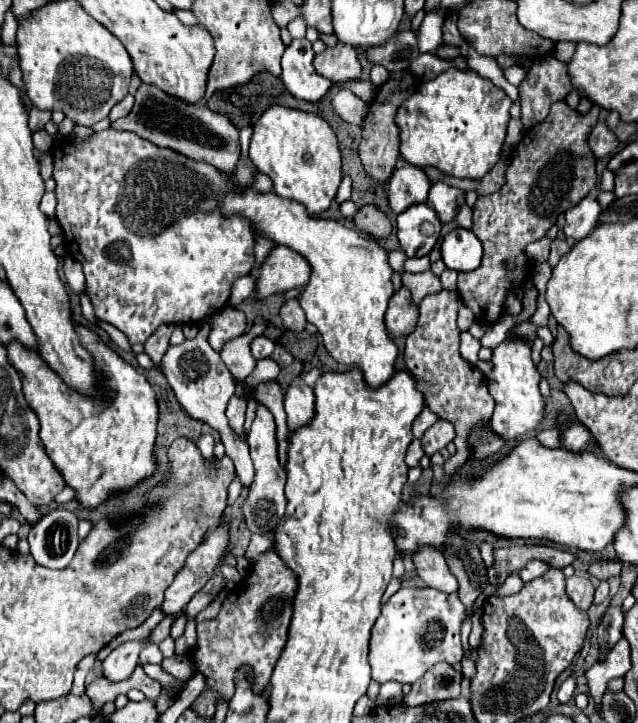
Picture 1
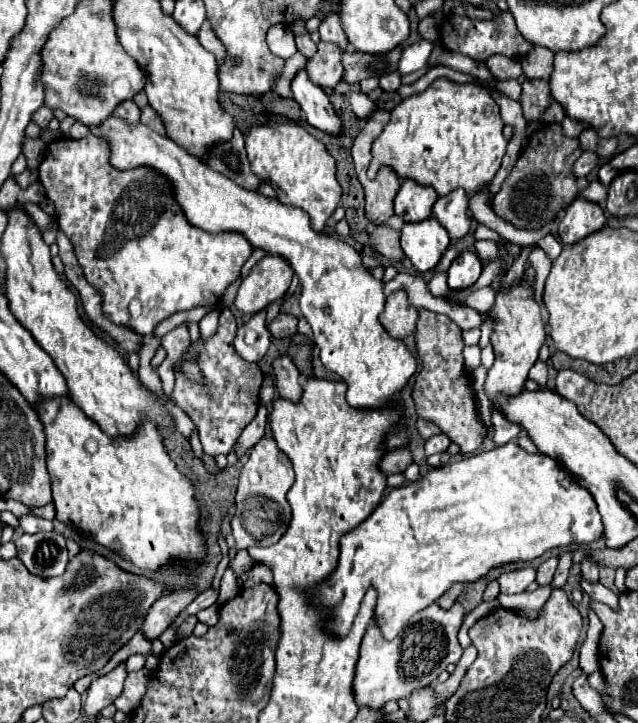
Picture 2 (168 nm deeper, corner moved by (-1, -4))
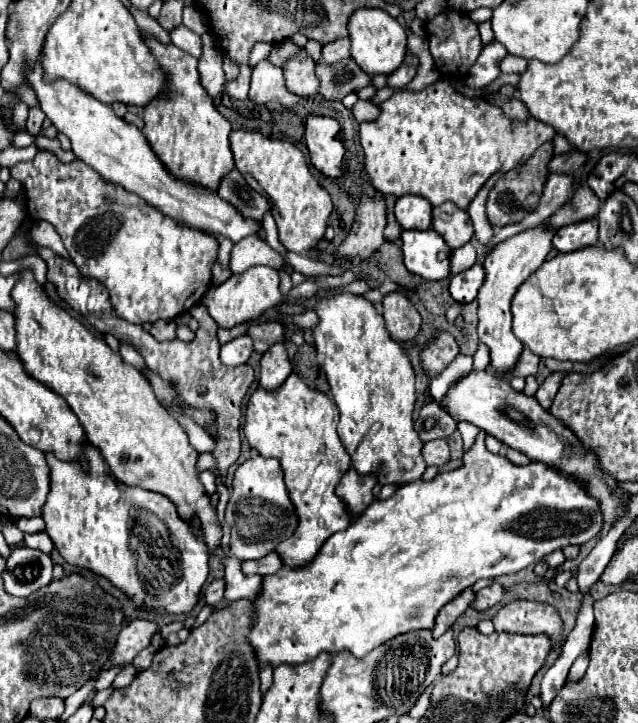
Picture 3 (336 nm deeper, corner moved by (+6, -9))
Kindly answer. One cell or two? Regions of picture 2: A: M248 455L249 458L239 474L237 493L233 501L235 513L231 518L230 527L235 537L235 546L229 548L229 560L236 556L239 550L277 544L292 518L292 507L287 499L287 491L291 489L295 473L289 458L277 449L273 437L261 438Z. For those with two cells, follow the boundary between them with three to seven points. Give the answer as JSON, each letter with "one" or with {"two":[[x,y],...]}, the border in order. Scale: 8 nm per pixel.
{"A":"one"}

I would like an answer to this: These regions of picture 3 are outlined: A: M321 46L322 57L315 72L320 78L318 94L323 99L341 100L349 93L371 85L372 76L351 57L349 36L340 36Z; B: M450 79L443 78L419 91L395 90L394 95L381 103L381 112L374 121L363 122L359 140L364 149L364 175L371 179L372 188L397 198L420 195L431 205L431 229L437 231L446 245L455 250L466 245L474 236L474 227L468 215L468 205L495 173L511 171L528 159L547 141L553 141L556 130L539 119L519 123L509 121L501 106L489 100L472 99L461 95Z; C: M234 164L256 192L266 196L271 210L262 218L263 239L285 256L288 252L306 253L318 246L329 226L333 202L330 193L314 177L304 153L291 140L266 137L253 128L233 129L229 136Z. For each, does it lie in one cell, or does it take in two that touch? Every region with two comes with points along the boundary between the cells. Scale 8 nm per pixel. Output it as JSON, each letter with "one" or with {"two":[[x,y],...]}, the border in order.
{"A":{"two":[[350,57],[341,58],[332,63],[320,62]]},"B":{"two":[[433,207],[441,202],[450,200],[466,211]]},"C":{"two":[[271,210],[270,212],[277,226],[278,238],[288,251]]}}

